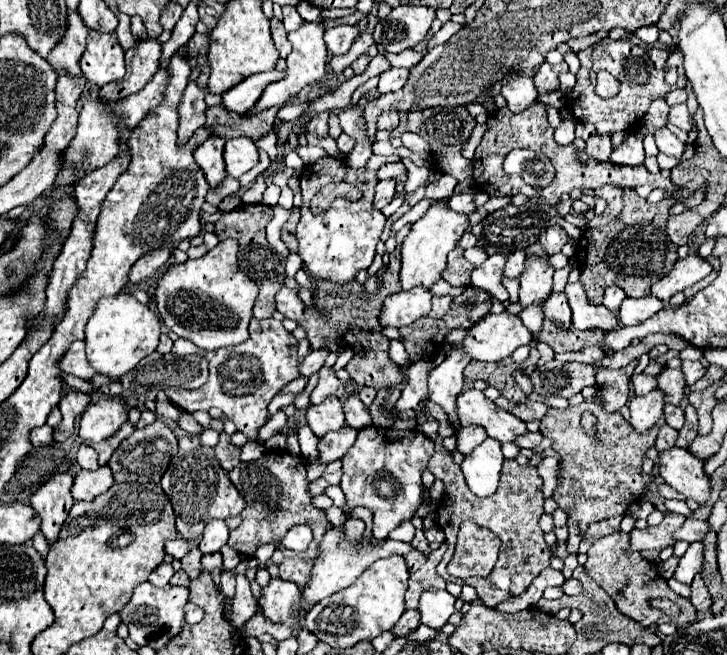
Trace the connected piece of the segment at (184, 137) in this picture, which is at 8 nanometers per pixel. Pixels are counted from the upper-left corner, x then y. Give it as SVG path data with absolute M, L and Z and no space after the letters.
M193 80L181 100L181 124L179 124L179 142L185 144L193 132L205 124L205 94L207 88L199 88L197 80Z

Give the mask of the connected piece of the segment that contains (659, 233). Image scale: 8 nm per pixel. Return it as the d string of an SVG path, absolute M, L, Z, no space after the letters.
M635 190L623 192L623 210L609 224L599 228L587 228L575 248L575 262L581 268L581 286L589 302L601 304L603 290L609 286L621 286L627 296L641 298L649 294L651 284L661 280L679 260L677 246L669 240L665 222L675 198L663 198L657 204L649 204L637 196Z

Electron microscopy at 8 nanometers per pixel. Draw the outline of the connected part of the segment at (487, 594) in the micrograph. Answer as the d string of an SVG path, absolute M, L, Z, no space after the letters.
M441 436L435 438L437 452L429 460L429 470L435 474L445 484L445 496L439 504L439 524L445 532L447 546L455 546L459 524L465 522L467 518L473 518L475 524L483 524L485 528L493 530L495 536L501 538L501 552L497 560L497 568L493 568L489 578L469 578L463 580L463 584L471 584L479 598L485 602L485 606L495 608L501 602L507 602L515 598L517 594L523 594L531 580L549 566L551 560L551 550L545 544L543 530L539 528L539 518L543 516L543 480L537 472L535 466L521 466L515 460L505 460L503 470L501 470L501 480L499 488L493 496L489 498L479 498L475 496L467 484L461 468L453 462L453 458L445 452L441 444Z

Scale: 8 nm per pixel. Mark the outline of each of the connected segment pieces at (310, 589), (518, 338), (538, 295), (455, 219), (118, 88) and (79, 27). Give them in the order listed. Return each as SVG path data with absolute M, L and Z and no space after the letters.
M331 528L331 530L325 534L319 550L321 550L321 556L313 562L313 576L311 576L311 580L309 580L309 586L303 590L303 608L305 608L305 610L309 610L313 604L317 604L319 600L323 600L325 596L329 596L329 594L333 594L333 592L339 592L339 590L347 588L349 584L353 584L353 582L361 576L361 572L363 572L367 566L371 566L375 560L393 556L393 554L405 556L405 554L409 554L409 552L413 550L413 546L411 546L409 542L387 540L383 546L371 544L371 546L363 546L363 548L361 548L359 544L349 542L349 540L345 538L343 530Z
M487 314L477 324L473 324L461 342L445 346L445 354L461 346L471 358L481 362L497 362L507 358L515 348L529 344L531 332L523 326L519 316Z
M527 260L519 288L521 308L527 308L531 304L543 308L551 292L553 292L553 266L547 260Z
M447 204L441 206L431 206L423 218L419 218L413 226L407 238L403 240L401 246L401 288L409 290L415 288L417 284L431 288L437 280L443 278L443 272L447 270L447 254L457 248L461 236L469 228L469 220L463 214L455 214L447 208Z
M139 40L133 48L125 52L127 74L117 82L105 84L99 90L99 100L107 104L117 102L145 88L145 84L149 84L149 80L159 70L159 56L161 44L157 40Z
M69 10L69 28L67 28L63 40L47 56L47 62L53 66L53 70L57 74L65 72L67 76L71 76L71 74L81 76L79 60L81 60L81 52L85 52L87 32L89 32L89 28L83 24L81 16L77 12Z

